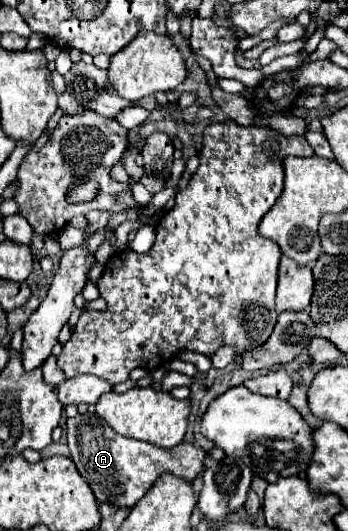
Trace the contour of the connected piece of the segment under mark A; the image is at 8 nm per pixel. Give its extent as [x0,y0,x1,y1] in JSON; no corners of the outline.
[67,414,207,508]

